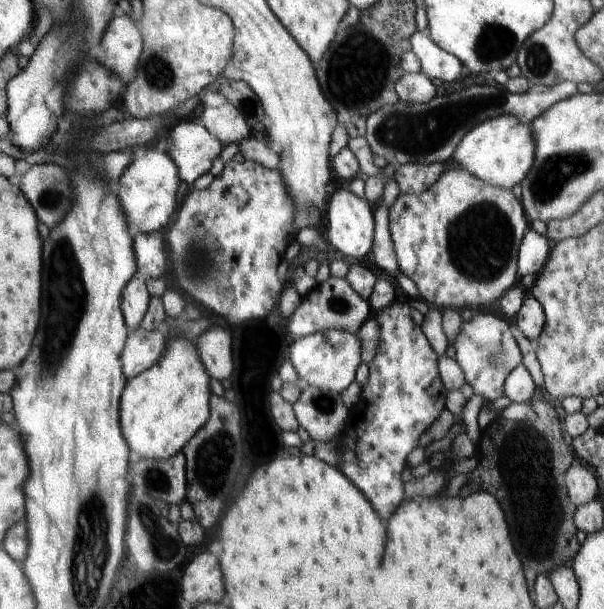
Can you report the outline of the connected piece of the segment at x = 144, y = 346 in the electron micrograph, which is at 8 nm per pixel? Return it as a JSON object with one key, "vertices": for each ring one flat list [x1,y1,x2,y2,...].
{"vertices":[[137,328,131,333,122,356,122,368,126,377,133,379,157,363,166,350,166,334,158,330]]}

